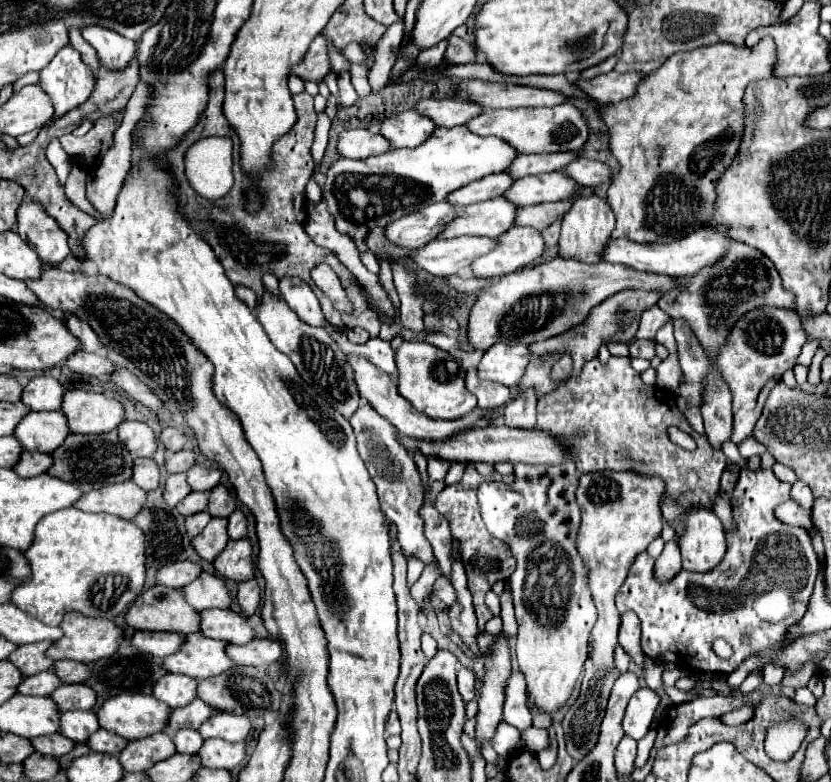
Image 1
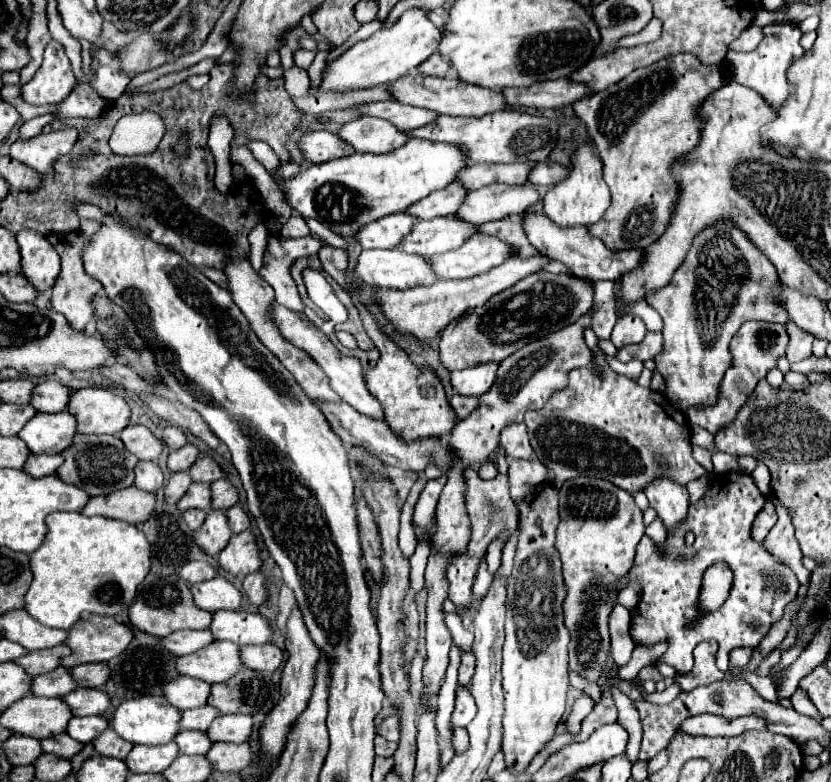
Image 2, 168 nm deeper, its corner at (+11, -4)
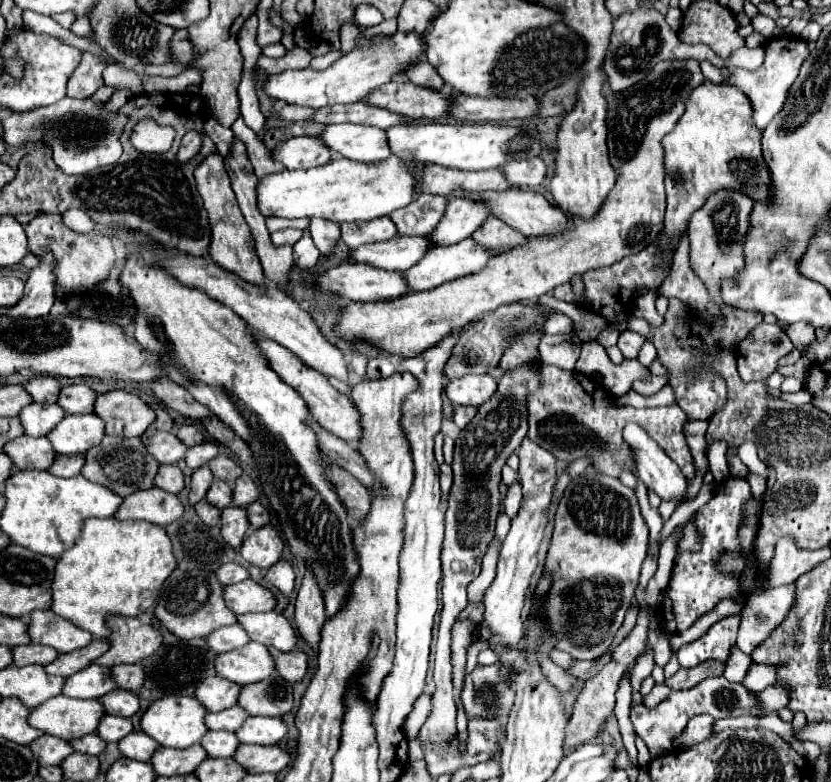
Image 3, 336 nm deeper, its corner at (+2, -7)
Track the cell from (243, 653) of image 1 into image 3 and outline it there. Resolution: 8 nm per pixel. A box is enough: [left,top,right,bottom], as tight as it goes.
[267,647,307,681]

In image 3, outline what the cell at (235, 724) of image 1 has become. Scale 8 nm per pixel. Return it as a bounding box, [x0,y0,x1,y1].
[235,717,287,745]

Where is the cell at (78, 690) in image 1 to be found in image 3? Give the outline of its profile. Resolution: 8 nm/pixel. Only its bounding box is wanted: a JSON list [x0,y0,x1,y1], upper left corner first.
[99,689,139,717]

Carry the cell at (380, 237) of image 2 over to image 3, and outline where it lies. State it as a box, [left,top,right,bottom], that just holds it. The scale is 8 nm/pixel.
[341,217,397,249]

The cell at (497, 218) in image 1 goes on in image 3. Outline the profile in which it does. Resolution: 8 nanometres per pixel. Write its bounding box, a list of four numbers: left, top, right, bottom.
[353,235,435,271]

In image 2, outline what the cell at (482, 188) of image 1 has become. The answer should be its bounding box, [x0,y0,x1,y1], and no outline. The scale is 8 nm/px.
[406,182,466,220]

